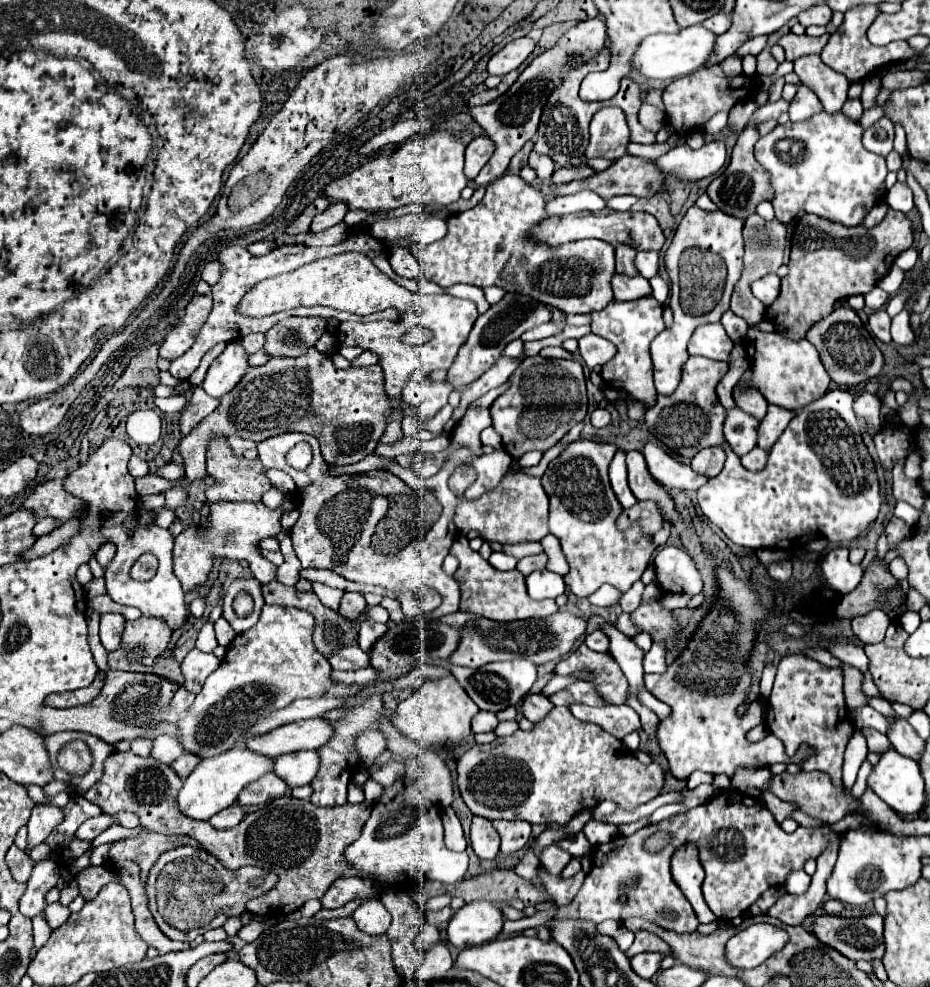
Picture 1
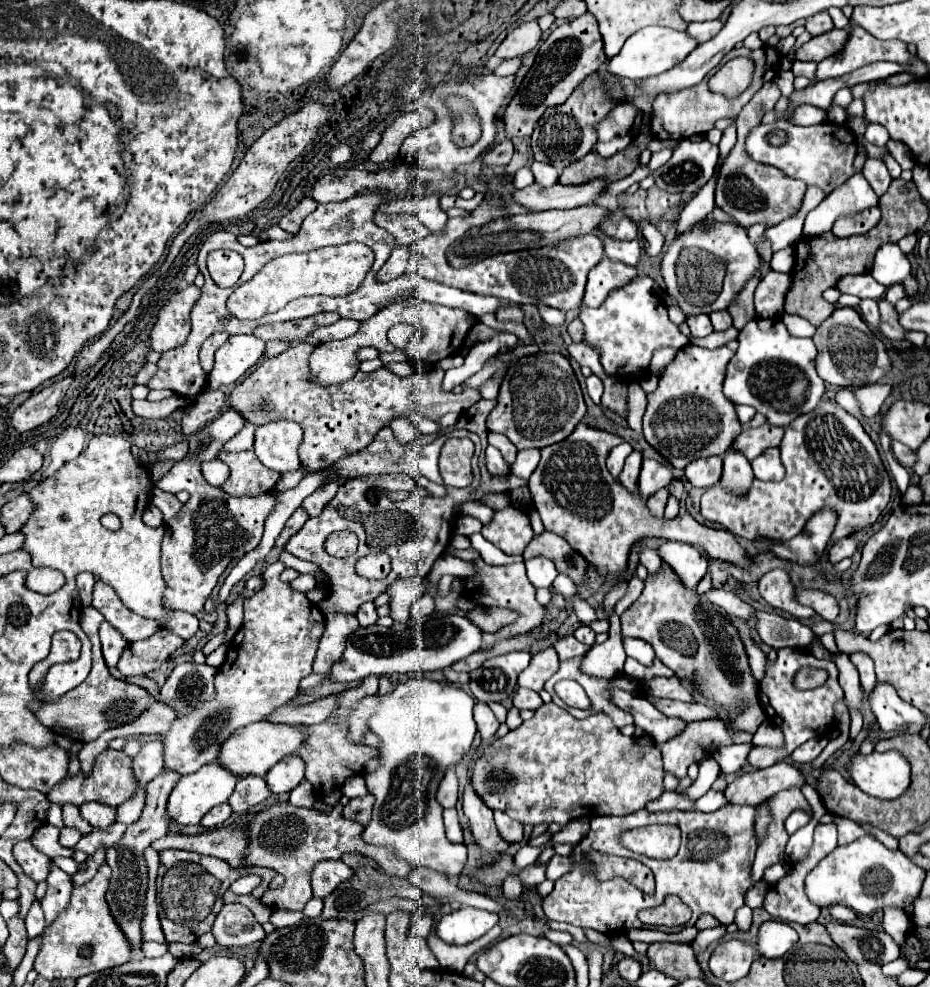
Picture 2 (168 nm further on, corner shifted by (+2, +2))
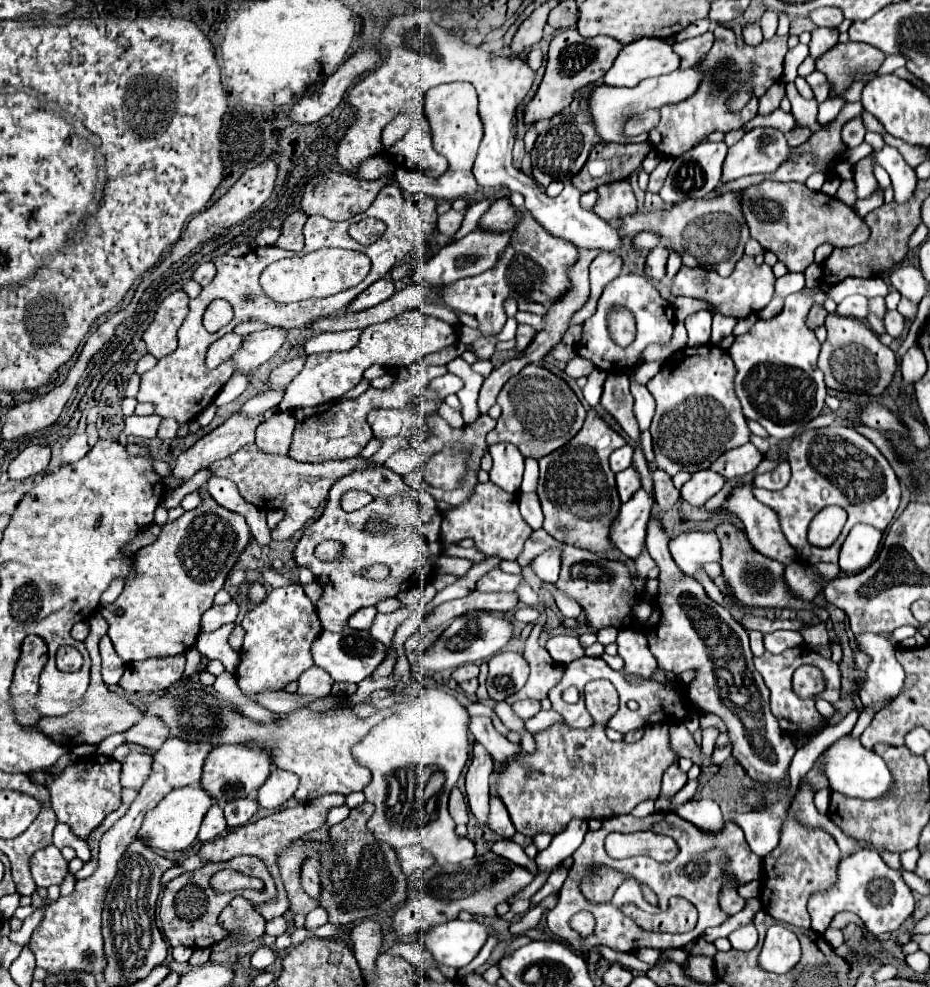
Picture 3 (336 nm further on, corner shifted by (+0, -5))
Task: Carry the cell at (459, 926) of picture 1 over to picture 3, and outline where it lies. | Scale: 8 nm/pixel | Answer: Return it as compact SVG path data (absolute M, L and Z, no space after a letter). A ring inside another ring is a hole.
M447 921L419 933L419 943L439 965L455 969L471 963L485 945L489 931L479 921Z

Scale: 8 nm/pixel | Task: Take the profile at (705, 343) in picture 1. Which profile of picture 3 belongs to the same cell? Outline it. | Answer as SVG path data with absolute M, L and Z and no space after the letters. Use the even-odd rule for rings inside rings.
M697 311L691 313L685 319L685 329L689 333L689 347L699 347L709 343L709 335L711 335L711 313L709 311Z

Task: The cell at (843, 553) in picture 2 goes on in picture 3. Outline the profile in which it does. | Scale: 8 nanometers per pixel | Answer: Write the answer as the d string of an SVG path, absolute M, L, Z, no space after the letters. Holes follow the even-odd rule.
M865 523L855 525L841 547L841 555L839 555L841 571L857 573L869 567L879 551L881 537L883 533L871 525Z

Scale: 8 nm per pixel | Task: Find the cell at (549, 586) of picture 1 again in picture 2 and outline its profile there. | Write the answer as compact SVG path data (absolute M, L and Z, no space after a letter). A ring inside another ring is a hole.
M537 556L533 560L527 560L525 566L527 566L527 578L531 580L531 584L535 588L551 588L553 580L557 576L557 570L551 564L551 560Z

